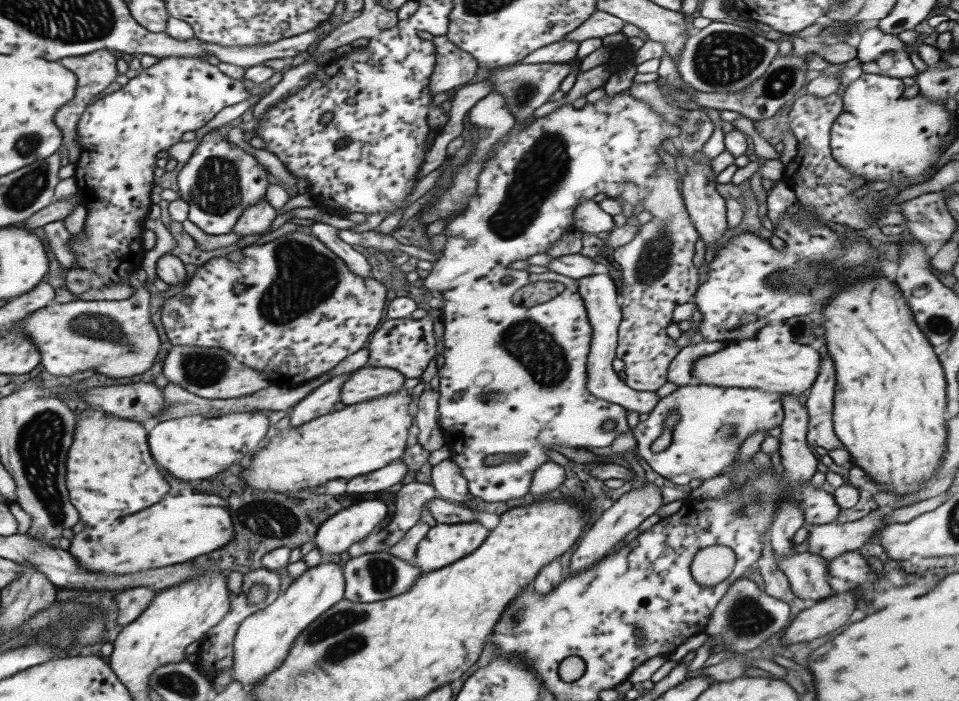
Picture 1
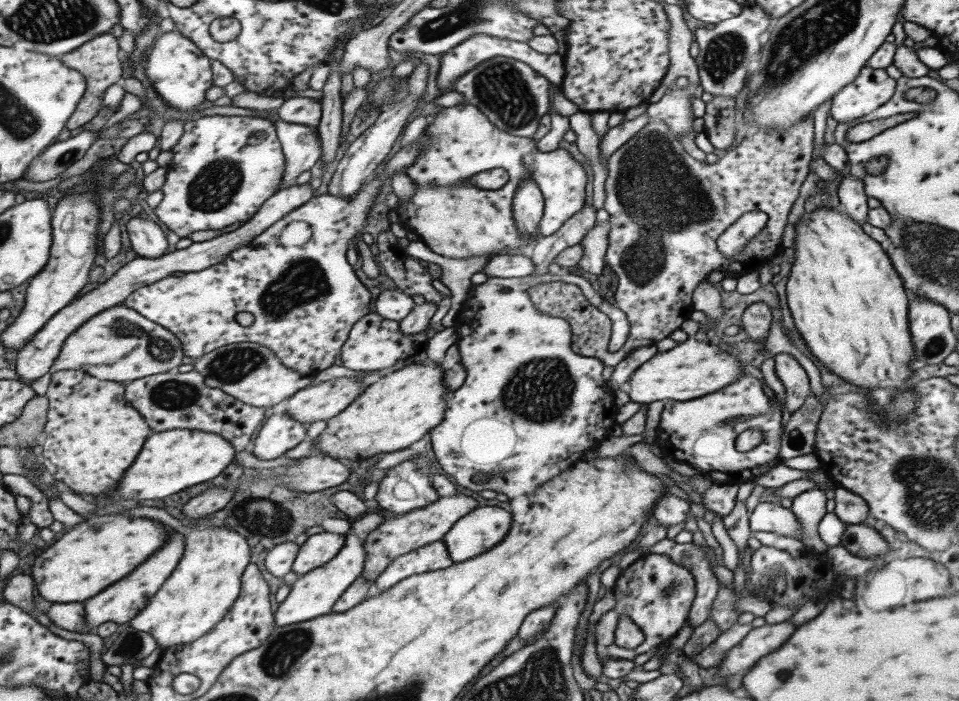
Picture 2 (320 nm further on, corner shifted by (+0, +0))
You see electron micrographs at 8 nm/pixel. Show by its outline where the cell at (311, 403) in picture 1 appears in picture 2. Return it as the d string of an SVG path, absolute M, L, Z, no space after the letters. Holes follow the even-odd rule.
M286 412L271 415L255 432L252 455L259 460L279 458L306 439L306 430L302 422L293 420Z

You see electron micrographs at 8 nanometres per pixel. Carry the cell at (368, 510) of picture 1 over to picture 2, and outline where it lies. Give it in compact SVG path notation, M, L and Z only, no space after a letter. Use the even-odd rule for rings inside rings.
M323 531L308 536L306 541L298 546L297 554L290 566L291 572L301 577L310 570L328 563L343 546L344 535Z

